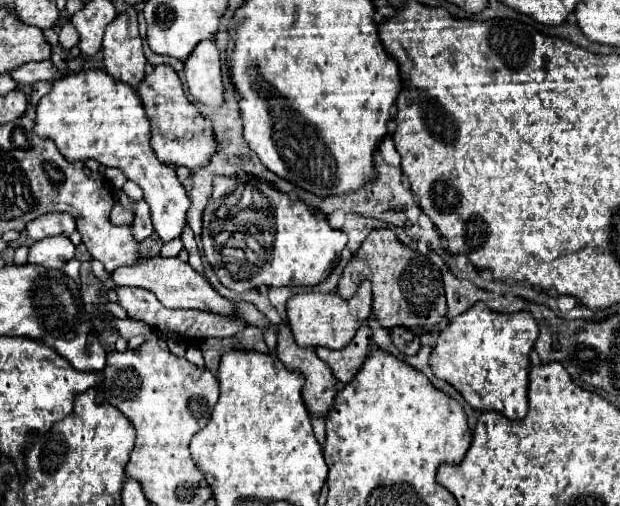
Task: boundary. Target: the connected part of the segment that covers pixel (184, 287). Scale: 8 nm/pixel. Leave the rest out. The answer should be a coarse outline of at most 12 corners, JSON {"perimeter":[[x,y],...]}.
{"perimeter":[[176,257],[118,267],[118,287],[150,289],[168,309],[234,315],[202,275]]}

